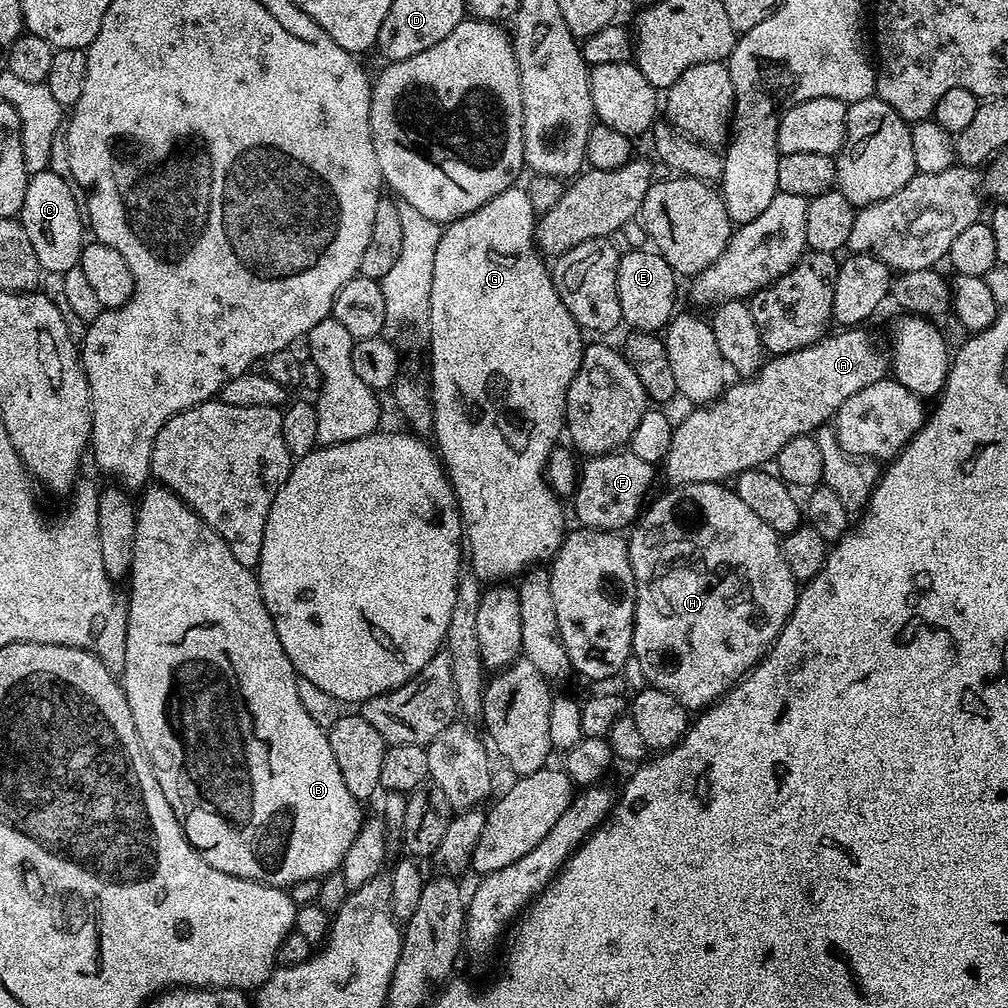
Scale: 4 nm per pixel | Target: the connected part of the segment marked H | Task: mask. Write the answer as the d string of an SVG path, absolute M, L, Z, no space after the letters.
M682 484L668 491L643 509L627 537L636 579L632 656L651 687L674 694L686 709L703 710L732 691L767 656L796 609L798 581L790 574L781 537L731 487Z

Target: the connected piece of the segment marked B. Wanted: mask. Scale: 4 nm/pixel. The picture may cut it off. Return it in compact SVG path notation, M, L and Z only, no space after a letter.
M148 486L143 489L142 495L144 497L138 500L136 504L134 562L132 563L132 571L130 573L132 593L126 596L128 629L126 630L126 666L122 673L122 687L126 698L130 702L130 714L134 714L134 726L138 726L138 738L142 742L144 753L148 755L152 769L156 772L158 786L162 786L162 794L166 794L166 802L170 802L170 806L176 811L177 816L180 817L184 826L184 837L194 845L200 857L207 864L214 866L214 870L222 870L222 874L230 874L243 880L253 880L259 884L269 884L271 888L282 888L285 890L291 889L292 885L298 882L320 880L339 869L341 862L346 858L346 850L350 850L350 844L354 842L354 838L358 838L358 830L363 826L366 819L365 813L360 813L360 808L362 808L361 801L356 800L354 794L350 794L350 790L346 790L346 781L342 778L342 770L338 770L338 761L334 758L334 750L330 750L326 729L318 726L318 722L314 722L314 718L310 718L310 714L306 714L306 709L302 707L302 701L298 698L298 686L296 685L298 679L296 667L290 662L286 650L282 650L282 642L278 642L278 630L274 630L274 622L262 602L257 573L253 569L242 566L242 562L238 562L238 558L234 558L234 554L230 554L230 546L226 546L226 542L221 536L204 520L200 519L200 515L193 508L186 506L186 502L182 502L182 498L178 498L176 492L171 492L170 489L163 486L152 487Z

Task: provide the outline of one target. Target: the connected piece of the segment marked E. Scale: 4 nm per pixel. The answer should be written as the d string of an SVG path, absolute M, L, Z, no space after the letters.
M647 247L624 252L618 262L618 306L620 319L628 328L638 332L659 333L667 329L676 308L678 277L660 253Z

